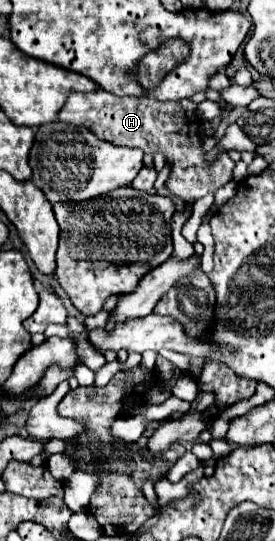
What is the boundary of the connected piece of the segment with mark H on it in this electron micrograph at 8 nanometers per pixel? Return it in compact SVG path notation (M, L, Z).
M71 93L63 111L59 111L61 123L75 123L77 127L91 127L95 135L107 139L115 145L139 147L145 153L165 153L167 161L173 163L169 181L165 183L171 195L177 195L183 203L193 203L207 193L215 193L219 187L233 179L235 161L223 151L219 153L215 165L205 165L205 153L201 149L199 137L199 117L197 103L181 99L179 103L157 103L153 99L135 99L135 97L117 97L111 93Z

